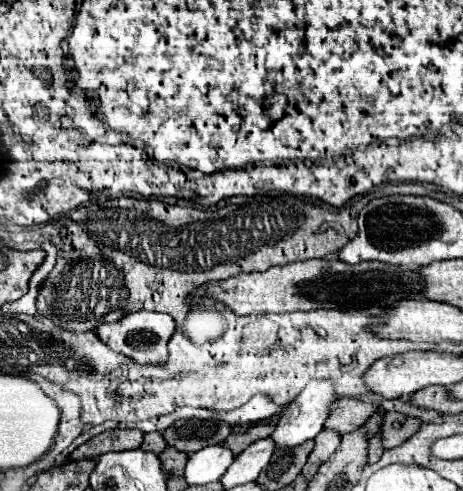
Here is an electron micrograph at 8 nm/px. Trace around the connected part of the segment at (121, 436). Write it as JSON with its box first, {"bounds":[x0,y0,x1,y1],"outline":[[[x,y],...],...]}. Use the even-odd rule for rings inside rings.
{"bounds":[68,430,144,460],"outline":[[[108,430],[108,432],[94,436],[86,444],[82,444],[80,448],[76,448],[68,456],[68,460],[84,460],[84,458],[96,460],[98,456],[102,456],[106,452],[136,450],[142,444],[142,436],[144,434],[140,430]]]}

